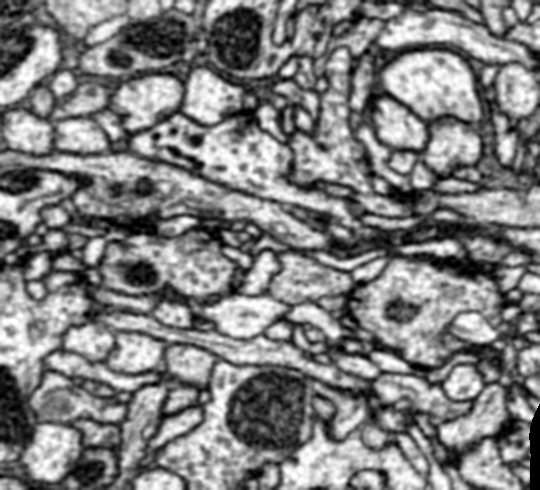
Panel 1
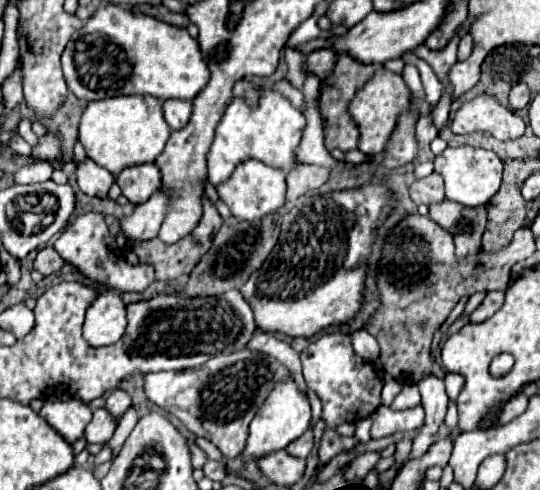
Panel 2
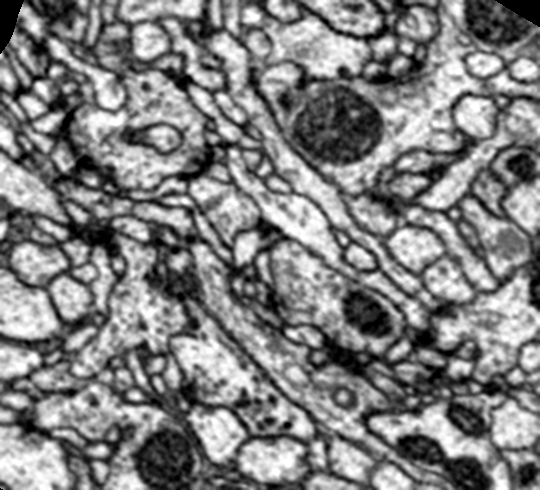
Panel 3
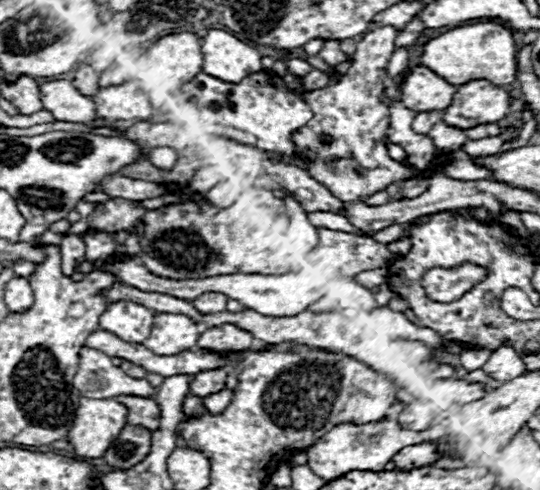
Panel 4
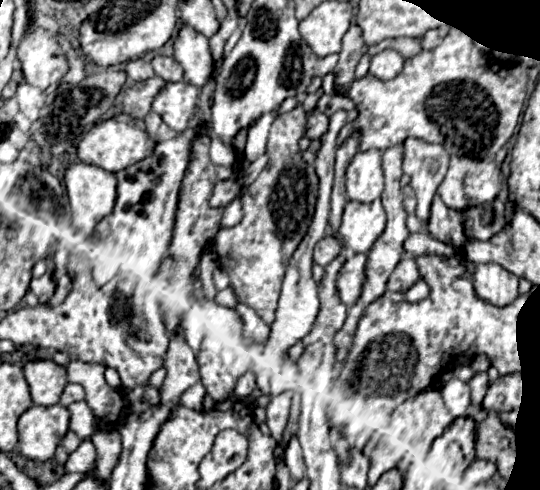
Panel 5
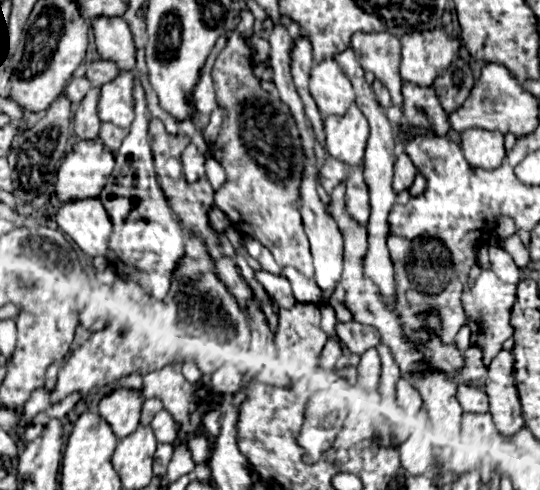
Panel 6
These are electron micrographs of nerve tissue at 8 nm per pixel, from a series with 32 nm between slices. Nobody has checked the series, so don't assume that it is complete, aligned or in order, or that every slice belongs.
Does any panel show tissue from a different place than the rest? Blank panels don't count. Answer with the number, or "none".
2

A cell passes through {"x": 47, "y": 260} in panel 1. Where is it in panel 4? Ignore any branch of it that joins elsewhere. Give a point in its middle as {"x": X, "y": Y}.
{"x": 77, "y": 248}

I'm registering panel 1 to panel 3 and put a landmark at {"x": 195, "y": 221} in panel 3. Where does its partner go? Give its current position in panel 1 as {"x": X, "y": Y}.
{"x": 328, "y": 256}

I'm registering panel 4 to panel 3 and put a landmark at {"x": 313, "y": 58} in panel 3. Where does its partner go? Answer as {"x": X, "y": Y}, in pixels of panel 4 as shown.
{"x": 358, "y": 434}

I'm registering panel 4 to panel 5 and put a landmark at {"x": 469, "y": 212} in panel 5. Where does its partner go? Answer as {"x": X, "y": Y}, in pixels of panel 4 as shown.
{"x": 126, "y": 430}

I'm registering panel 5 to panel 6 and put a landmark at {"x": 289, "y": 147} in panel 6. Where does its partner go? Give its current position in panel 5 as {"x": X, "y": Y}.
{"x": 304, "y": 214}

